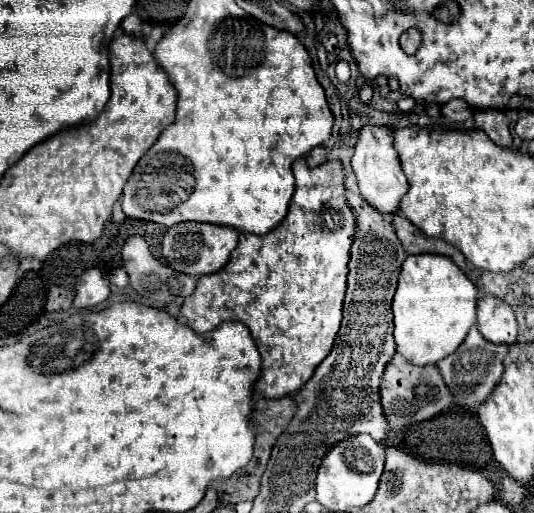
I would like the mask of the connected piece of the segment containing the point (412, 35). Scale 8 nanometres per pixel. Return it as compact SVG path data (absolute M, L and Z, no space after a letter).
M410 28L400 37L400 45L406 54L415 53L418 49L417 39L421 42L422 33L417 28Z

